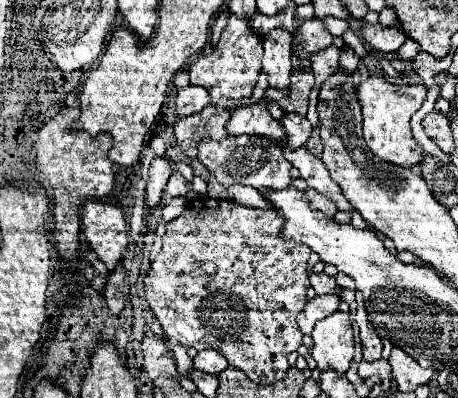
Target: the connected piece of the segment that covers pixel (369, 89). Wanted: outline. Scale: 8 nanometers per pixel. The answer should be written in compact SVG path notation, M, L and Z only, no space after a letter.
M369 76L359 84L357 98L363 112L363 138L375 156L401 166L413 166L419 162L419 152L423 150L411 136L409 120L421 108L426 95L427 88L423 84L397 86L381 76Z

